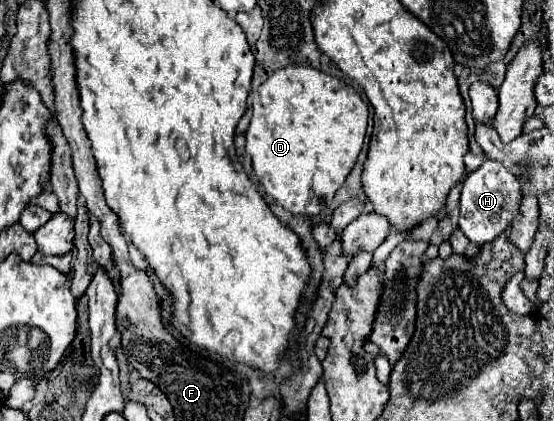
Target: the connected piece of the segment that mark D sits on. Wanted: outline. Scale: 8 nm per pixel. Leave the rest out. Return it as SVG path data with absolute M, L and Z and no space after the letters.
M287 66L273 72L259 88L259 98L253 102L253 118L247 128L245 152L253 160L253 172L267 194L291 214L317 216L333 202L337 190L347 180L351 166L365 144L369 108L353 86L333 78L317 68Z

